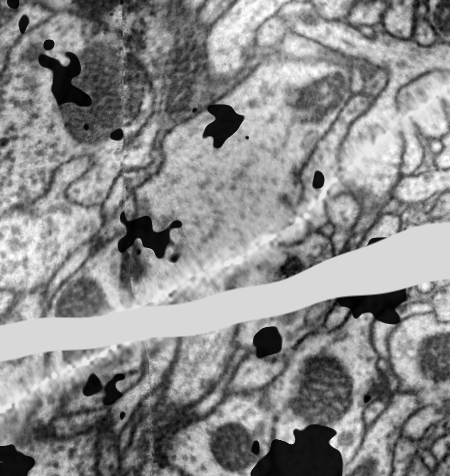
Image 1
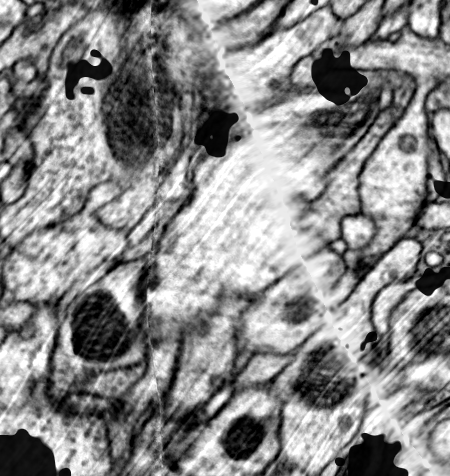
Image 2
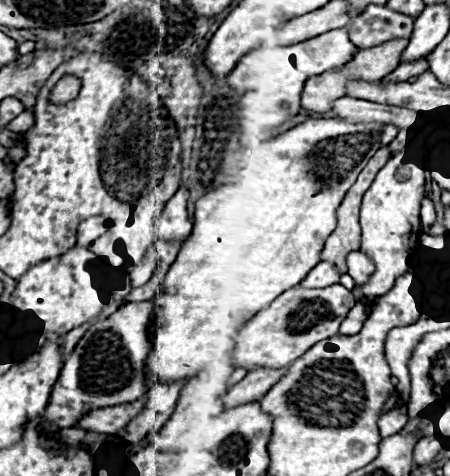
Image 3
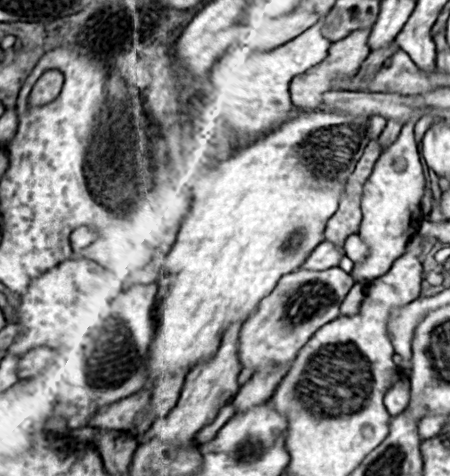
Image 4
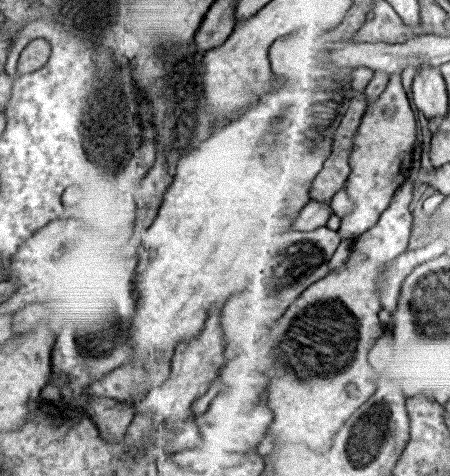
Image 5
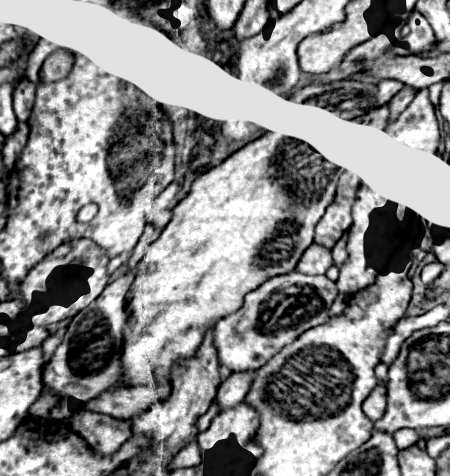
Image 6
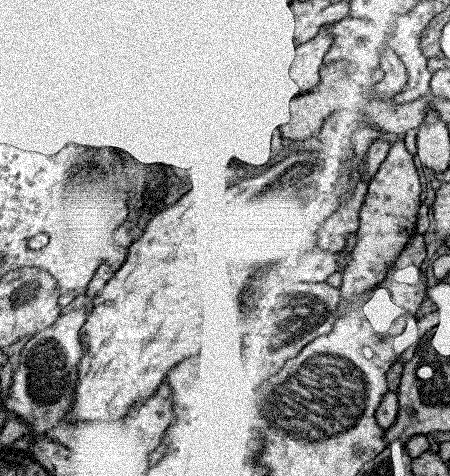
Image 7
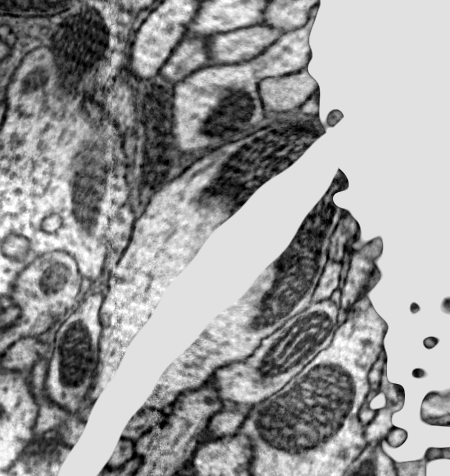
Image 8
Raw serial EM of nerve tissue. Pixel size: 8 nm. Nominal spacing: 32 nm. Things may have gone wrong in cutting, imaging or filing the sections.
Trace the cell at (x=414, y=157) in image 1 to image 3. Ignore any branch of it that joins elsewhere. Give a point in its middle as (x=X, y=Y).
(x=428, y=211)

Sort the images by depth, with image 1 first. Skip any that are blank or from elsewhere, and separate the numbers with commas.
1, 2, 3, 4, 5, 6, 7, 8

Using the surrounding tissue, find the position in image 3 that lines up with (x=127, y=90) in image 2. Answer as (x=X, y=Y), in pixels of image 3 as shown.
(x=126, y=126)

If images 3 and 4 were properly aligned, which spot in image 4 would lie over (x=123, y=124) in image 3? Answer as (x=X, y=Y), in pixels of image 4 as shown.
(x=105, y=123)

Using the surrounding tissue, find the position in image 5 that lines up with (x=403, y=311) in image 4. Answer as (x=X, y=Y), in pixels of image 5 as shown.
(x=389, y=265)

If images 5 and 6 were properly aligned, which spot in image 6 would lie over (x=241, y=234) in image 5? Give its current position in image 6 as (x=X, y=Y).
(x=242, y=251)

